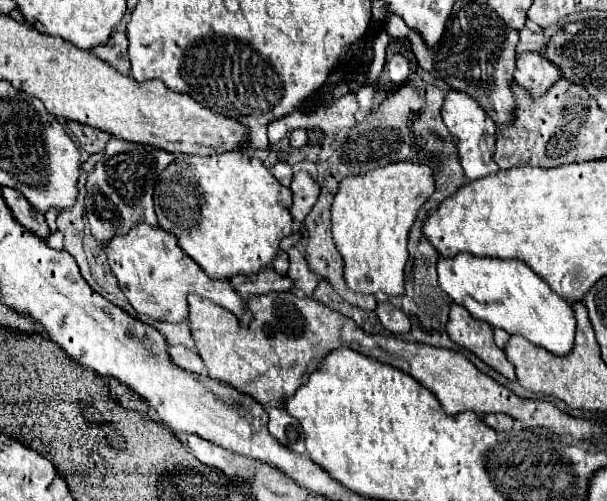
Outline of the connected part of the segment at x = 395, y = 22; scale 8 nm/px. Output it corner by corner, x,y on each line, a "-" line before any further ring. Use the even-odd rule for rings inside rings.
390,16
386,22
386,32
392,38
402,38
402,18
400,16

